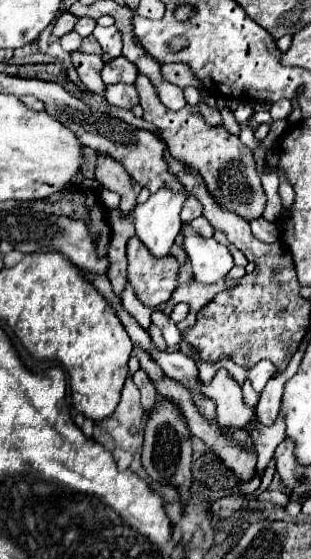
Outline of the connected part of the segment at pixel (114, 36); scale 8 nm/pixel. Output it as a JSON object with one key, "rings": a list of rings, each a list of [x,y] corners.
{"rings":[[[97,25],[93,35],[95,35],[95,39],[99,41],[99,45],[103,47],[105,53],[109,53],[111,57],[119,57],[121,55],[121,47],[123,47],[121,39],[123,37],[121,37],[121,31],[116,26],[102,27]]]}

